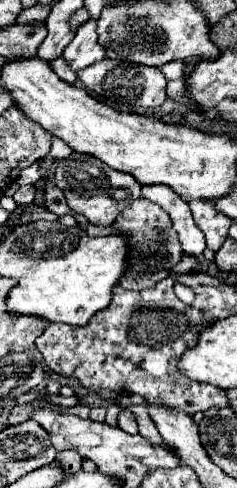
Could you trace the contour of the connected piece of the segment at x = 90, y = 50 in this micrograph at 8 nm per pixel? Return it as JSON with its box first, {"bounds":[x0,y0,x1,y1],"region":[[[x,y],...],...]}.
{"bounds":[63,19,107,71],"region":[[[91,19],[89,23],[79,27],[73,41],[65,47],[63,57],[67,59],[67,63],[73,71],[85,69],[85,67],[89,67],[97,61],[103,61],[107,57],[105,49],[97,43],[97,31],[95,29],[97,29],[97,21]]]}

